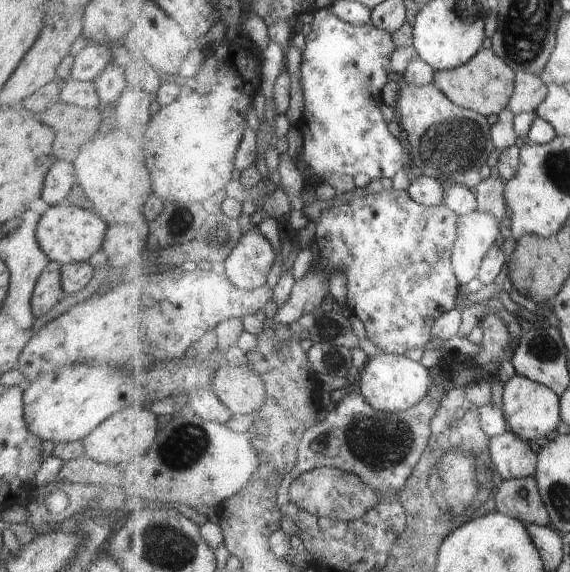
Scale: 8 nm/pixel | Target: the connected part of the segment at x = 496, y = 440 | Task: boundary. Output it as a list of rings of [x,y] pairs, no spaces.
[[[514,432],[491,438],[494,465],[506,480],[537,477],[539,454]]]

